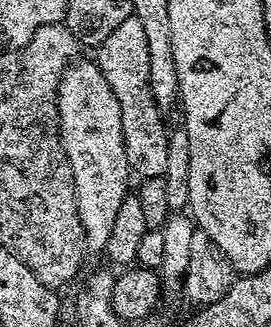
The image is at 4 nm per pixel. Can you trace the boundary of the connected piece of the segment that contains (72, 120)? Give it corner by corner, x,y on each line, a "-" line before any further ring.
78,59
66,68
57,91
57,113
61,127
61,145
71,166
75,206
83,226
86,253
104,253
107,238
130,191
127,150
123,146
123,126
119,102
107,86
107,78
92,59

